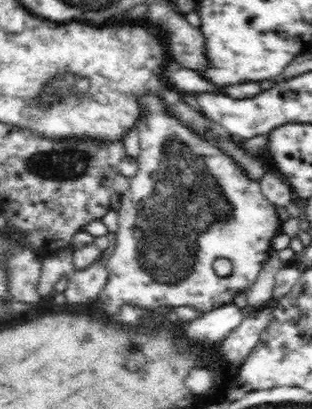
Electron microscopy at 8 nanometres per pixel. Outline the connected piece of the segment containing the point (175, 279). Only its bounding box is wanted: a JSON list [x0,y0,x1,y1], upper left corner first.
[97,92,283,319]

